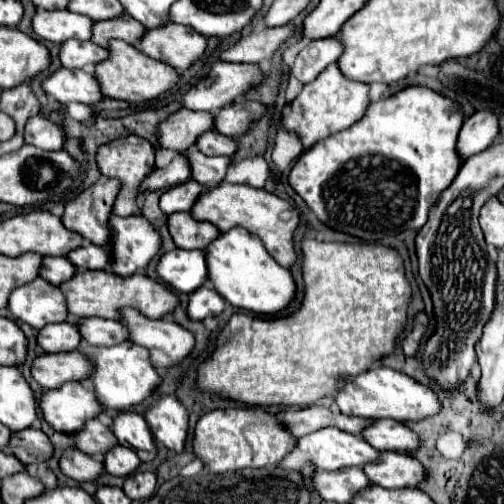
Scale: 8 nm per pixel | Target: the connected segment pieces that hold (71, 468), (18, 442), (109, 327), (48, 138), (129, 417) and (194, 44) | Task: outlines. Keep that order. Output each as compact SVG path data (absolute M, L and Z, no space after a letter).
M67 449L59 461L63 475L75 479L77 483L85 481L97 481L99 475L105 471L103 461L95 459L87 453L81 453L79 449Z
M35 427L17 431L9 441L9 449L25 465L43 463L53 457L53 445L49 437L41 429L35 429Z
M89 317L85 321L79 321L79 327L83 339L93 347L111 347L129 341L129 331L121 321Z
M39 115L31 117L27 121L25 143L29 143L29 145L35 145L45 151L59 151L59 149L63 149L65 139L67 139L65 129L59 123L51 123L49 119L39 117Z
M123 411L113 421L113 433L123 447L133 449L141 461L151 461L157 455L155 437L149 431L143 415L135 411Z
M169 23L161 29L149 29L137 43L137 49L177 71L185 71L205 53L207 37L189 25Z

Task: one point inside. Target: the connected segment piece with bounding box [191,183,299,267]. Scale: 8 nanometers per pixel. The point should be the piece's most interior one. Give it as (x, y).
(273, 220)

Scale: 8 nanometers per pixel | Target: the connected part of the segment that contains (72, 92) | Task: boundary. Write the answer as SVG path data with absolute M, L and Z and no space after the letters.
M59 69L49 79L45 79L43 89L47 95L55 97L59 103L99 103L105 99L101 85L93 73L81 69Z

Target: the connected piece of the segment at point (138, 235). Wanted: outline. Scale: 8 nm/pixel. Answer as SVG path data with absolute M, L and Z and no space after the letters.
M111 217L109 229L113 235L113 273L129 277L147 269L151 259L161 249L159 231L143 217Z

